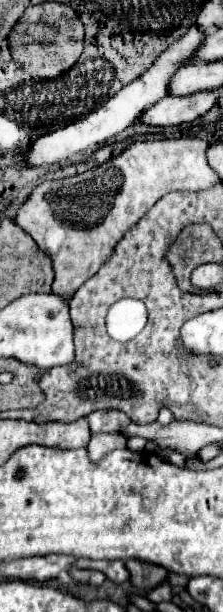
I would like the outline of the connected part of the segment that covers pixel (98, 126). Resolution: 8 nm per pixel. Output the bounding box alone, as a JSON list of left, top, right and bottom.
[23,27,205,167]

